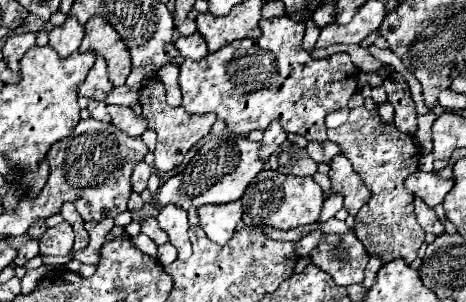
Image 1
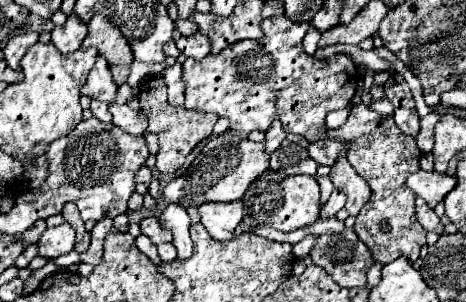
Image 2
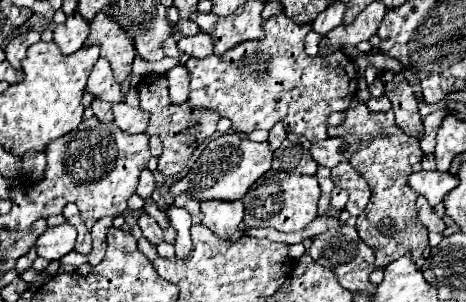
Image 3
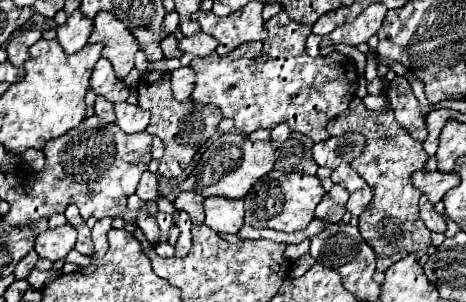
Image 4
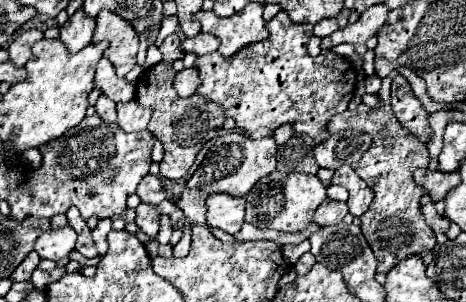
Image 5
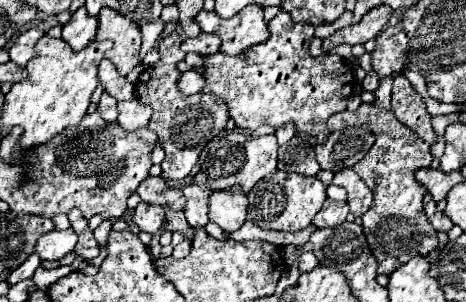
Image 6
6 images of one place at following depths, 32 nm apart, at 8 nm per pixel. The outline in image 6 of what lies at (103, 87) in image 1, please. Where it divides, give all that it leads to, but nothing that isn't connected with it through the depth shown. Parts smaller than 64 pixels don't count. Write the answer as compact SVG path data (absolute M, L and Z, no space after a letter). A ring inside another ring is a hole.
M102 60L100 62L100 68L98 68L98 78L100 78L100 84L104 84L106 92L110 96L114 96L116 100L132 100L136 96L134 92L134 84L126 80L126 76L118 74L116 66L110 62L110 60Z

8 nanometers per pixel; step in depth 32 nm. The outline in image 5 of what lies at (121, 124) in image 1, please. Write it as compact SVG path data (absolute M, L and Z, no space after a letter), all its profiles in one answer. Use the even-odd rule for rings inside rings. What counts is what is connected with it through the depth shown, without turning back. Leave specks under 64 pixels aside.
M136 100L118 104L118 124L120 128L124 128L124 132L144 130L150 122L150 116L152 116L152 110L142 108Z

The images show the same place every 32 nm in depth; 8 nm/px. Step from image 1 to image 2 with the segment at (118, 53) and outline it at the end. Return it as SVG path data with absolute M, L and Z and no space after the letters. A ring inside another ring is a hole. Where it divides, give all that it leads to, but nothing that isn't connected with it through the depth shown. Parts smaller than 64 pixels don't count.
M96 14L88 22L88 36L82 42L82 48L96 46L98 52L108 60L112 76L116 84L124 84L128 74L130 74L130 64L132 64L132 48L126 40L126 36L116 28L106 16Z

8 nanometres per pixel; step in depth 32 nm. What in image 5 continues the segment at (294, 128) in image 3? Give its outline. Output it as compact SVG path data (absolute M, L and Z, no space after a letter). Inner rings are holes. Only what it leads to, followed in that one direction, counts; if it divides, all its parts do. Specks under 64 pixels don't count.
M280 10L270 22L266 22L266 28L270 32L270 36L266 40L262 40L260 44L250 44L248 48L242 48L236 56L226 58L220 52L214 52L214 54L198 58L196 70L200 74L202 86L198 88L196 94L212 98L220 106L224 106L226 116L232 118L236 122L236 126L248 134L260 126L278 128L288 122L294 126L294 132L308 134L316 142L324 142L330 136L328 128L326 128L328 120L334 114L344 112L348 108L350 98L354 96L356 70L354 70L352 62L346 60L344 56L334 54L334 52L328 52L326 56L312 58L306 50L306 42L310 40L314 26L294 24L284 10Z

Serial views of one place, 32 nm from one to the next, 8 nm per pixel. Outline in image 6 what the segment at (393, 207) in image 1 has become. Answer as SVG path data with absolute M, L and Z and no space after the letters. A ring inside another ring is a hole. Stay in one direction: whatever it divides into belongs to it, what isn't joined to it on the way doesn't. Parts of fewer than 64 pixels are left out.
M382 78L378 90L374 92L376 100L372 104L360 104L354 112L340 112L328 120L330 130L340 130L344 126L362 126L374 130L376 142L368 154L352 168L366 186L374 192L372 208L362 216L364 234L372 254L378 260L378 274L392 274L396 268L412 260L414 256L428 256L438 246L438 236L424 212L424 194L426 188L416 182L414 172L418 168L430 166L432 152L430 144L420 140L416 132L406 128L390 110L390 92L392 80Z

